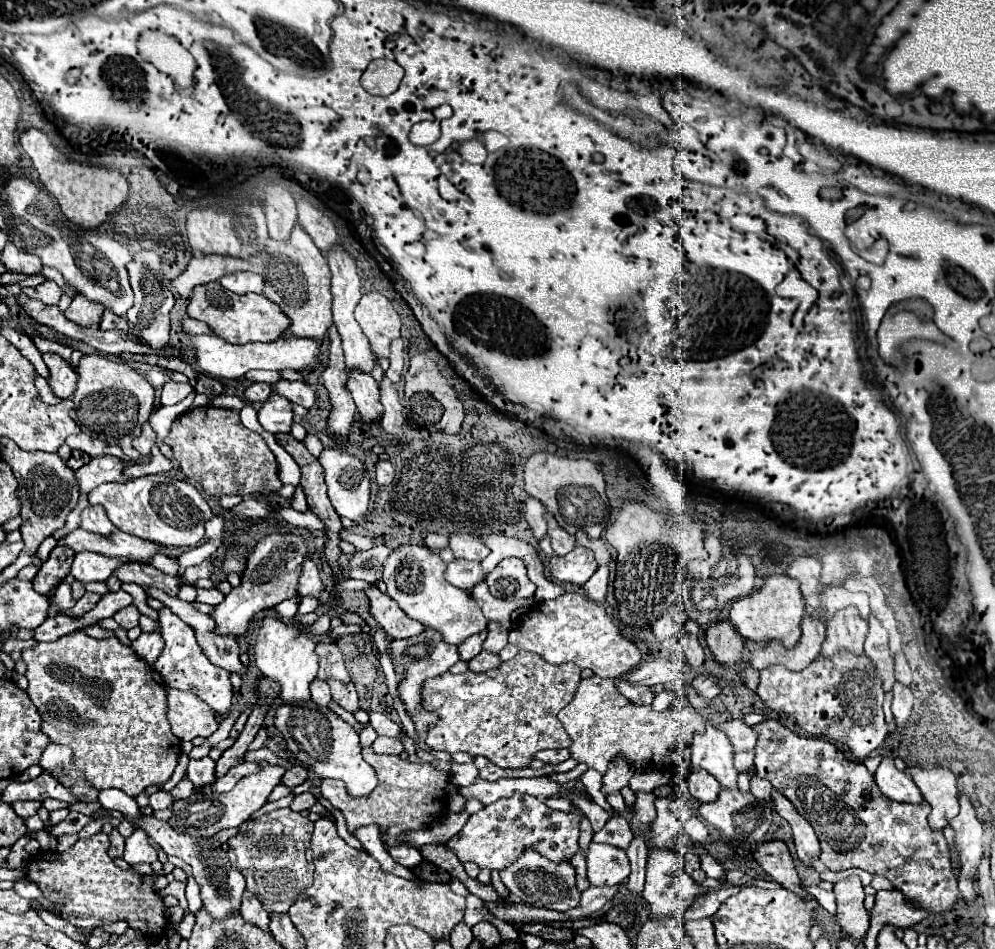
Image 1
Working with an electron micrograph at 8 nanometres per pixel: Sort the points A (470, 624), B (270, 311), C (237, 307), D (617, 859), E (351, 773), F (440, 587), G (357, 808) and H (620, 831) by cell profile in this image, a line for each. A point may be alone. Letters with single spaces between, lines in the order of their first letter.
A F
B C
D
E
G
H

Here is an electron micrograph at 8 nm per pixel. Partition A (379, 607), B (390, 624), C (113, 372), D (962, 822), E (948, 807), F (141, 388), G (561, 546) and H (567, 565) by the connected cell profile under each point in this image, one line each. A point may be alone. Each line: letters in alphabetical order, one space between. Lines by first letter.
A B
C F
D
E
G
H

